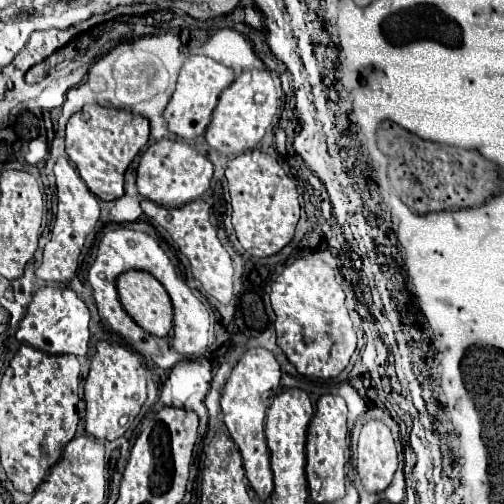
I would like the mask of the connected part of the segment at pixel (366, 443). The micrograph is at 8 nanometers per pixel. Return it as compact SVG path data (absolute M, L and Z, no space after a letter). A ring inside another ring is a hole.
M382 421L364 423L356 447L356 473L370 493L380 493L392 483L398 467L396 443Z

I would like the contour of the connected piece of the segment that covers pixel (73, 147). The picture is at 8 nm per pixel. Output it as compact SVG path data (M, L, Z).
M84 105L66 125L66 153L88 189L102 201L114 201L124 195L124 173L138 151L146 145L148 133L150 121L142 115L104 105Z

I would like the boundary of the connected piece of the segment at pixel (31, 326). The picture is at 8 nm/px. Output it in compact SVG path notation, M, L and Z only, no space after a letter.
M42 287L36 291L26 317L20 321L16 339L28 343L34 349L40 349L48 355L86 355L90 339L90 313L84 301L68 287Z

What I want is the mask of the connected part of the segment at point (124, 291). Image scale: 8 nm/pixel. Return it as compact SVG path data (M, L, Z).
M126 271L116 283L124 311L150 335L166 337L172 329L172 301L166 289L146 271Z

